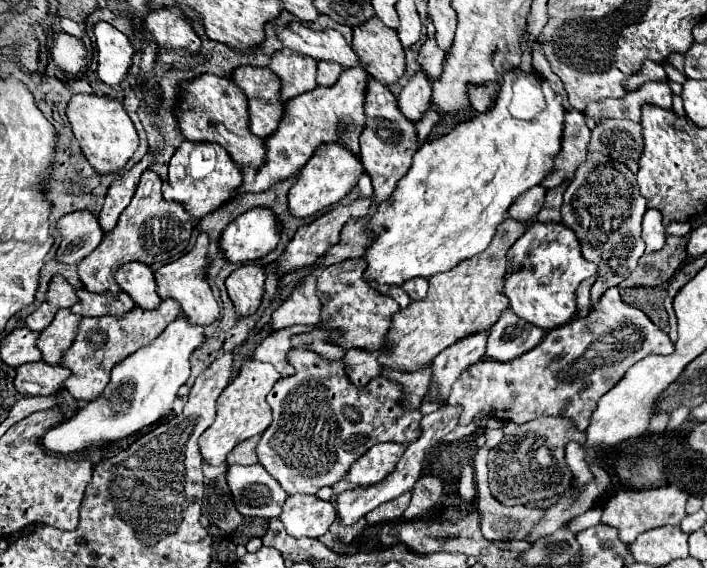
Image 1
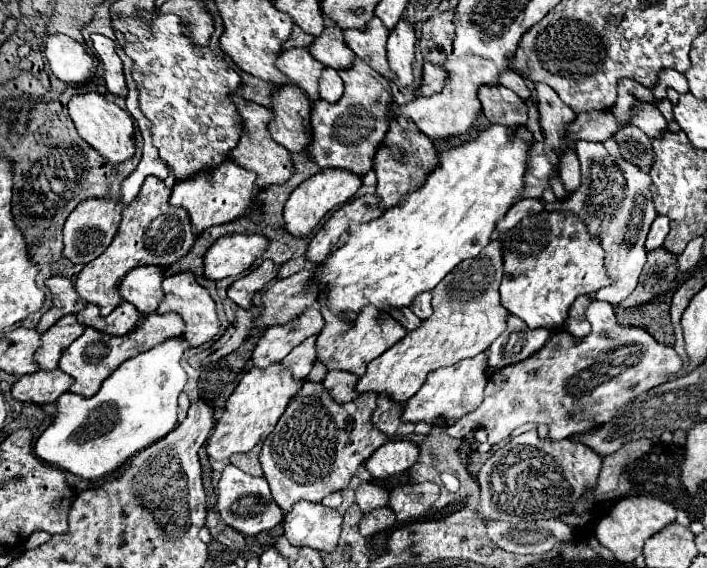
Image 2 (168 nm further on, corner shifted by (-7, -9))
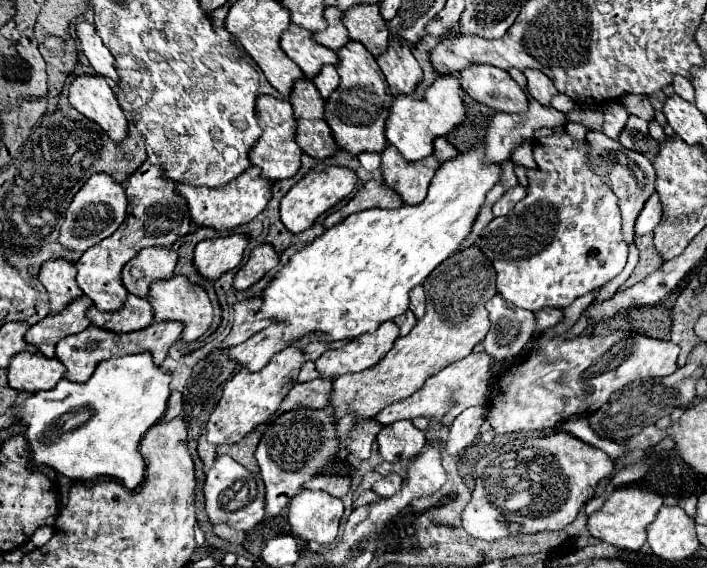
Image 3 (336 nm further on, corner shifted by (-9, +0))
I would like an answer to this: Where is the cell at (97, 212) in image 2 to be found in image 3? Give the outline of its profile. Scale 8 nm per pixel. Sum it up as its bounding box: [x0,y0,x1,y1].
[60,174,128,252]

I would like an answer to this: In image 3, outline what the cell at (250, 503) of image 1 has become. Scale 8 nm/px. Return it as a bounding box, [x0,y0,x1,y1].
[204,456,266,532]

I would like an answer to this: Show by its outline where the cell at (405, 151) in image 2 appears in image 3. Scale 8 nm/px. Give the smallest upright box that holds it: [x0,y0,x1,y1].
[380,138,458,204]

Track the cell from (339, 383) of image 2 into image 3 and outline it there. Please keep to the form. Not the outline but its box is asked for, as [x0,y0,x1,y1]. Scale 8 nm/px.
[278,378,334,414]

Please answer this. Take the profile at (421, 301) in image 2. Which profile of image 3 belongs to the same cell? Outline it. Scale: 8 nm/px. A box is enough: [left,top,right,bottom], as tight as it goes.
[410,286,426,318]

